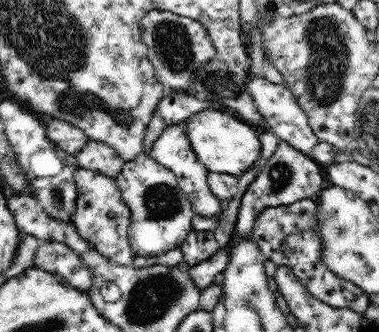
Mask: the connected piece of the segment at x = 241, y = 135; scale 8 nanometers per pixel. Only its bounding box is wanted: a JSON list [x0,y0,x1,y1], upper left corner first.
[186,109,260,176]

